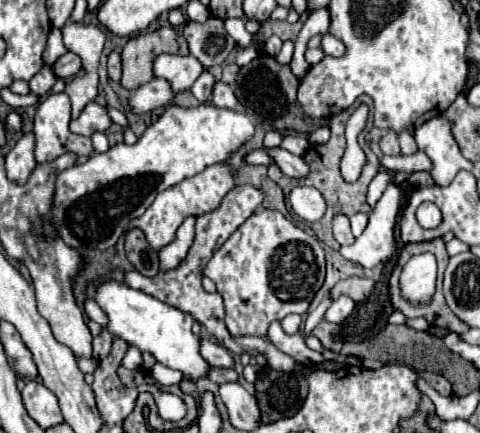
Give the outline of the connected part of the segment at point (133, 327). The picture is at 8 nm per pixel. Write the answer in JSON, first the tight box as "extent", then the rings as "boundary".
{"extent":[95,281,211,381],"boundary":[[[117,281],[101,283],[97,287],[95,301],[107,313],[109,317],[107,329],[113,335],[119,335],[129,345],[135,345],[137,349],[151,353],[161,365],[181,371],[185,379],[199,381],[203,377],[209,377],[211,365],[201,355],[201,337],[191,331],[193,321],[189,319],[187,313],[177,311],[171,305]]]}

